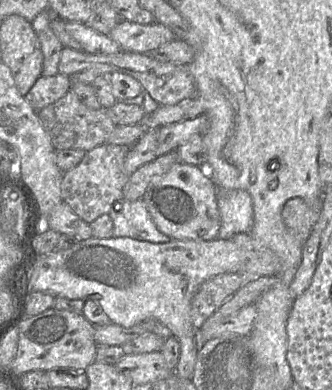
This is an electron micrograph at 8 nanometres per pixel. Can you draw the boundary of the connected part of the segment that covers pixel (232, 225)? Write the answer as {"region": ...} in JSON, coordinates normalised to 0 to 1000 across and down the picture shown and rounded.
{"region":[[[651,485],[666,559],[651,613],[693,613],[720,597],[750,597],[765,572],[762,518],[750,495],[723,485]]]}

